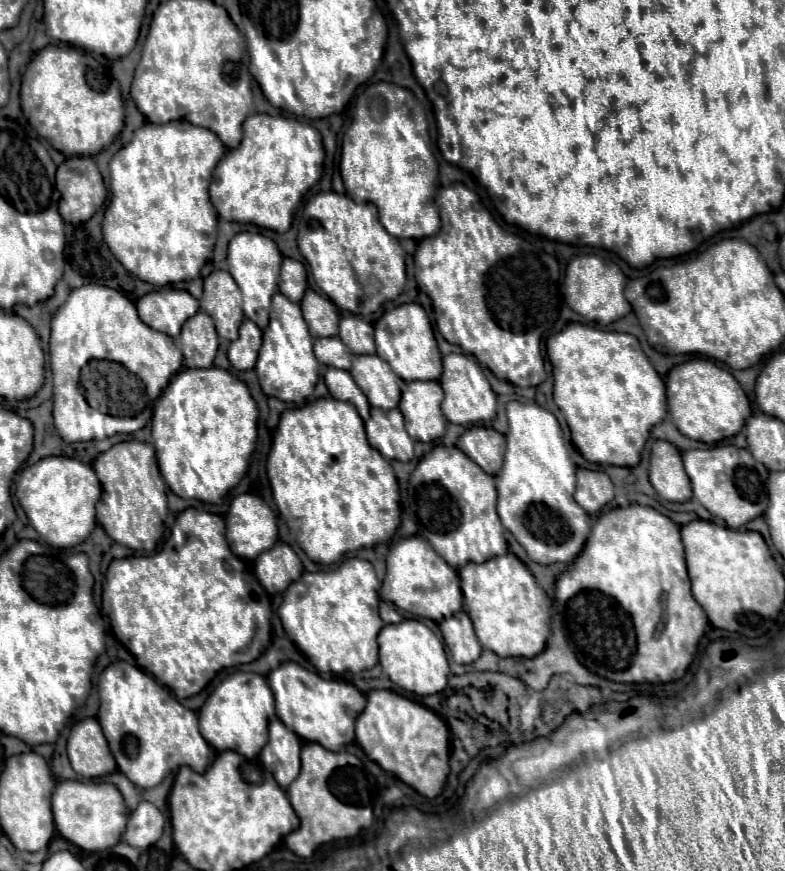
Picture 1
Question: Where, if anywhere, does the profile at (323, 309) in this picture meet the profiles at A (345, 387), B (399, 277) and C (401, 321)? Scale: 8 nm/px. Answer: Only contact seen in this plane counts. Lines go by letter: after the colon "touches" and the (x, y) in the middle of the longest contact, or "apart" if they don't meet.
A: apart
B: touches (329, 299)
C: apart

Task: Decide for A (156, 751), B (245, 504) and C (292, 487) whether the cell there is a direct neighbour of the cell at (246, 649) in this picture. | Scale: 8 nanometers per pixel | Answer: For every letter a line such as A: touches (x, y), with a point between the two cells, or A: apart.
A: touches (158, 681)
B: touches (235, 553)
C: apart

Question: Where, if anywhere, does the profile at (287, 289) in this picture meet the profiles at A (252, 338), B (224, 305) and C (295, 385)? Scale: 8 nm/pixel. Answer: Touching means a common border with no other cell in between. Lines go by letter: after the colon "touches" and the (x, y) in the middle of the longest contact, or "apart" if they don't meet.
A: apart
B: apart
C: touches (287, 297)

